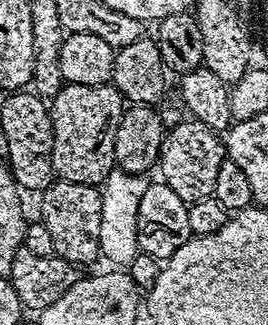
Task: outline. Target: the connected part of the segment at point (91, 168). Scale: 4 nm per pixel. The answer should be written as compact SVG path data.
M111 82L107 84L65 83L58 94L51 97L52 129L54 130L54 170L59 179L66 182L103 185L108 175L116 168L114 138L118 134L118 122L124 116L126 101Z

